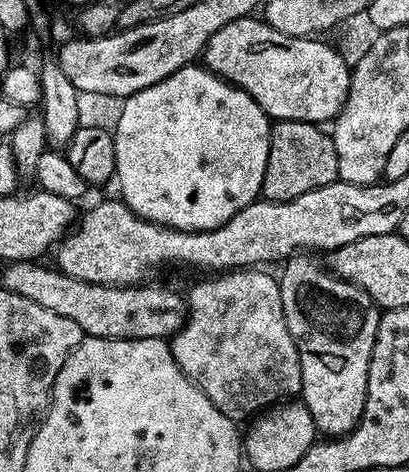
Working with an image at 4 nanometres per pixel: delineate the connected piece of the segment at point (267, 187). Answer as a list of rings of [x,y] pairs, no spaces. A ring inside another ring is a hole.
[[[282,120],[272,124],[270,154],[260,187],[263,199],[286,202],[338,179],[338,150],[334,150],[331,135],[321,125],[308,124],[305,120]]]

